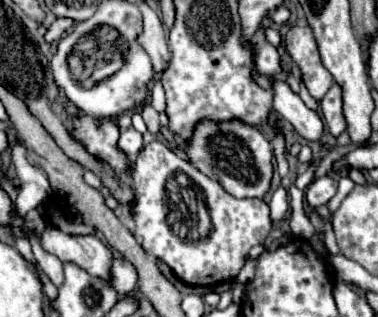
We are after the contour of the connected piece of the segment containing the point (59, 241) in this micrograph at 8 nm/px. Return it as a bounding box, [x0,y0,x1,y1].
[42,225,112,281]

